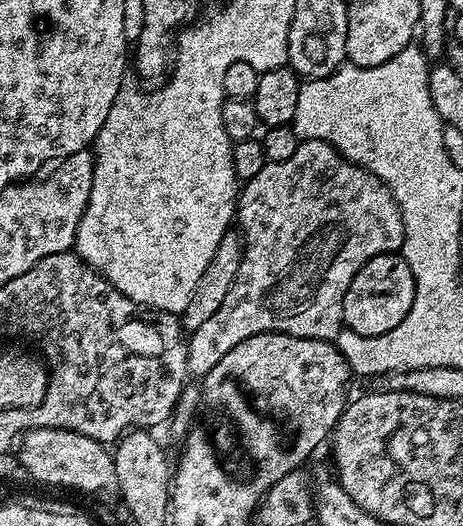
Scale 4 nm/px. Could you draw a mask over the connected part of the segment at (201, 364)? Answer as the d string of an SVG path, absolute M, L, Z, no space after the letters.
M320 138L301 141L298 152L294 152L294 156L290 156L290 160L285 162L268 161L262 168L262 172L258 172L258 176L254 176L248 182L243 183L238 194L238 205L234 218L244 240L242 268L238 268L238 276L234 280L230 292L226 292L226 300L222 300L222 308L218 308L218 312L214 312L214 316L210 316L210 320L206 320L206 324L202 324L202 328L191 331L190 337L187 339L188 373L192 376L208 374L210 368L214 368L214 364L218 364L218 360L222 360L222 356L226 356L226 352L230 352L230 348L234 348L234 344L242 344L242 340L255 334L275 332L293 334L299 338L335 339L344 326L344 297L354 280L354 276L358 276L361 268L374 256L393 253L397 248L403 247L404 244L402 212L385 182L378 176L371 174L369 170L365 170L363 166L354 165L339 150L334 149L329 142L323 142Z

